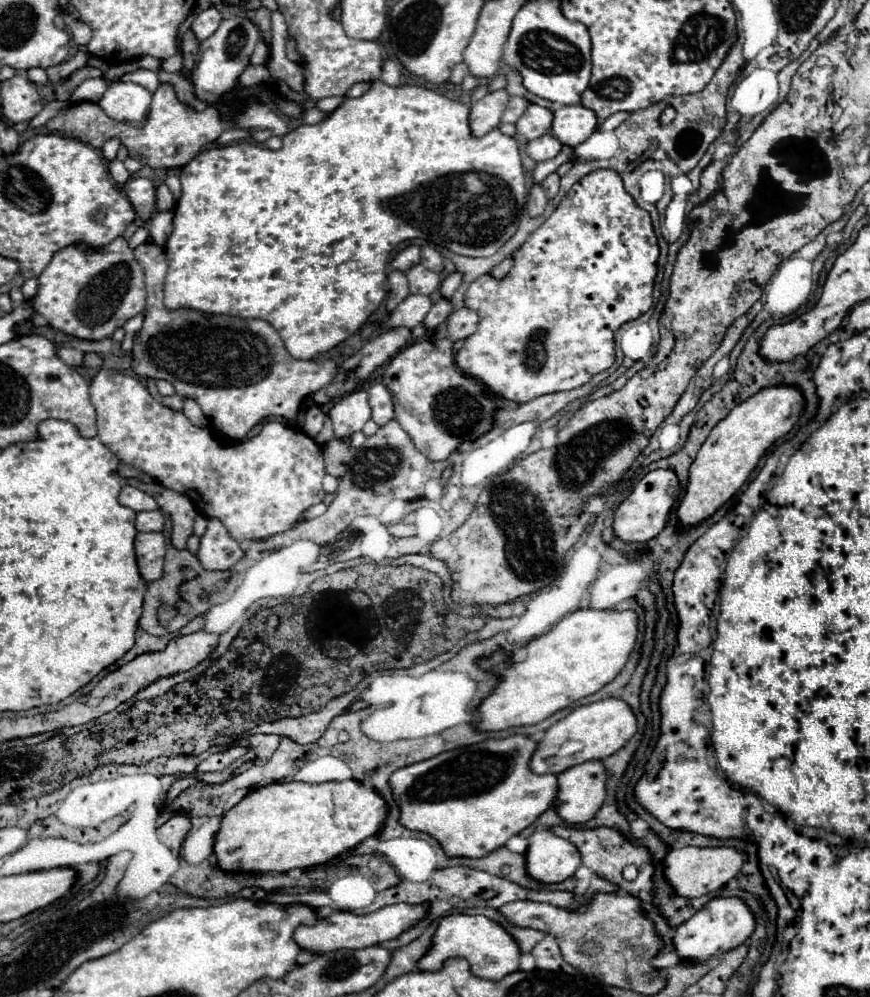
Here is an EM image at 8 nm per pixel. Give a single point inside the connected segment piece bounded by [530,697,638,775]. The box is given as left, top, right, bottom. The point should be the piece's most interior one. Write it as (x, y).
(595, 731)

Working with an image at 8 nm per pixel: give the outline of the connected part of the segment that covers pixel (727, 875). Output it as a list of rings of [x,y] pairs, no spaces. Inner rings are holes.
[[[674,847],[672,851],[668,851],[664,859],[666,879],[676,889],[678,895],[702,897],[712,891],[718,891],[730,879],[734,879],[740,873],[746,859],[748,859],[746,853],[740,853],[734,847],[680,847],[680,849]]]

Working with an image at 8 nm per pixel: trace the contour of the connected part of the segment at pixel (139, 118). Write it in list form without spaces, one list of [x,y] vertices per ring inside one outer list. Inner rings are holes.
[[[116,81],[110,83],[98,105],[114,121],[133,121],[142,123],[148,115],[152,93],[136,83]]]

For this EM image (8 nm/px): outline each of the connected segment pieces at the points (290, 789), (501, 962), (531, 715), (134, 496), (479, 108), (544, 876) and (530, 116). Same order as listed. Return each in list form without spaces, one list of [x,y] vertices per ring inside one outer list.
[[[326,781],[318,785],[310,783],[272,783],[266,787],[258,787],[252,791],[246,799],[242,799],[236,807],[232,807],[228,813],[224,813],[220,831],[216,833],[214,843],[214,855],[218,861],[218,867],[224,871],[254,871],[254,873],[286,873],[290,869],[308,869],[318,867],[340,853],[356,847],[364,839],[378,835],[378,831],[384,827],[388,815],[388,805],[382,799],[382,795],[374,789],[364,787],[360,781]]]
[[[448,915],[440,921],[436,935],[432,939],[432,949],[418,961],[420,971],[440,971],[446,959],[452,957],[464,957],[470,961],[470,969],[476,977],[500,981],[506,975],[518,971],[520,965],[520,945],[514,941],[514,937],[496,921],[484,917],[484,915]]]
[[[578,609],[560,619],[548,633],[526,645],[524,661],[508,661],[502,651],[480,665],[502,675],[496,691],[478,707],[476,729],[500,731],[522,725],[536,725],[574,701],[588,697],[608,685],[626,665],[638,637],[636,611]]]
[[[130,485],[122,487],[120,503],[134,509],[134,511],[154,511],[154,509],[158,509],[158,503],[156,503],[154,497],[146,495],[144,491],[140,491],[136,487],[130,487]]]
[[[500,89],[500,91],[492,91],[484,99],[476,101],[470,111],[472,133],[486,135],[492,127],[498,127],[500,117],[502,117],[504,109],[508,107],[508,99],[510,99],[510,95],[506,93],[506,89]]]
[[[538,829],[528,839],[528,875],[542,883],[560,883],[580,867],[580,851],[550,829]]]
[[[530,105],[526,109],[526,113],[520,117],[520,121],[516,123],[516,129],[528,141],[532,141],[532,139],[538,139],[544,133],[550,133],[552,121],[554,121],[552,109],[546,109],[546,107],[540,107],[540,105]]]

